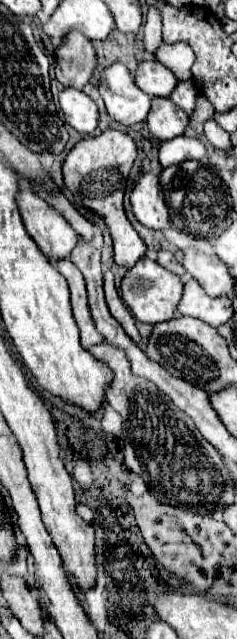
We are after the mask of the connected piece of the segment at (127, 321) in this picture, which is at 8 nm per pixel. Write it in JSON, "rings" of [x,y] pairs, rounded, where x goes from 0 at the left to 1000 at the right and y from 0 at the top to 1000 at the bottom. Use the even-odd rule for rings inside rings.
{"rings":[[[443,423],[435,438],[443,438],[435,451],[443,451],[443,469],[451,469],[451,479],[460,479],[460,488],[527,513],[527,520],[553,526],[553,532],[570,532],[586,538],[595,526],[586,526],[578,513],[570,513],[570,498],[553,495],[553,488],[536,485],[536,479],[519,476],[519,469],[494,460],[494,451],[485,451],[485,441],[477,441],[477,426]]]}

